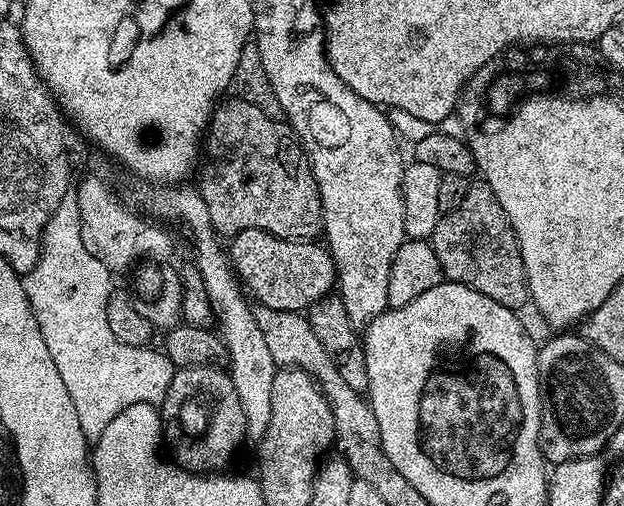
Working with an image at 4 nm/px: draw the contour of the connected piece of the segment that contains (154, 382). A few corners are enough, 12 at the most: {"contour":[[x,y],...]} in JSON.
{"contour":[[68,192],[22,278],[90,444],[161,407],[165,353],[108,328],[112,271]]}

